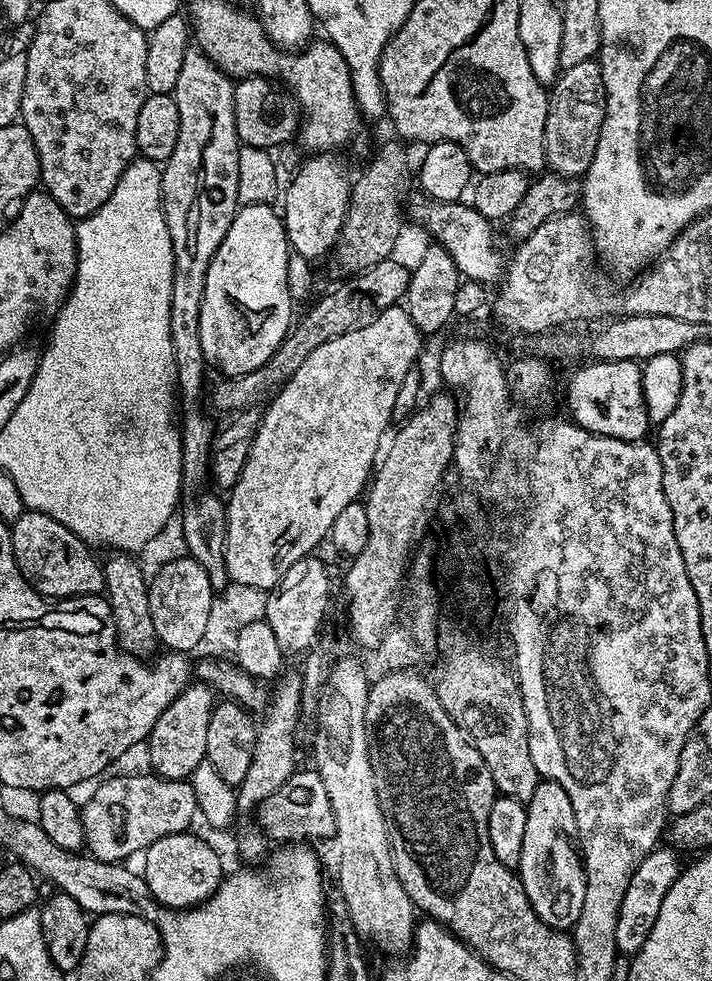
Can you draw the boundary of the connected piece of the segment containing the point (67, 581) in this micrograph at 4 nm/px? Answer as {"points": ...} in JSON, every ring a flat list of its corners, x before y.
{"points":[[25,510,17,520,11,521,12,549,14,558,20,567,20,573,26,577,29,586,41,596,49,598,67,598,70,596,98,596,104,592,104,570,101,561,92,557,93,549,80,540,62,522,55,521,45,513]]}

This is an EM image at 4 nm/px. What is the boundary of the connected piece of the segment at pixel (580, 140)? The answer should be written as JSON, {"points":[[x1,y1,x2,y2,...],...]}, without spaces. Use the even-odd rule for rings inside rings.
{"points":[[595,59,578,62,578,66,563,69,551,85,544,135,544,162,551,171,569,178,583,177,590,162,604,121,604,83,599,63]]}

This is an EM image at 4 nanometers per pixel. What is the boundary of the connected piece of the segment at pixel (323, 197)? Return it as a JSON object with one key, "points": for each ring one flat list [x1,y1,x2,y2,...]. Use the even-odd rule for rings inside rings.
{"points":[[312,154,296,172,292,185,282,192,282,219,288,235,288,246,293,252,311,262,333,251,340,239,342,222,346,218,348,199,352,197,353,181,336,154]]}

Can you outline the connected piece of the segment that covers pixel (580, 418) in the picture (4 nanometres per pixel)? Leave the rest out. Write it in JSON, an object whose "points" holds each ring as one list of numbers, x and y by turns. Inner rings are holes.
{"points":[[602,360,599,362,588,362,585,368,580,368,568,380,568,408,572,411,571,419,579,424,588,432,593,432,599,436,609,436,610,438,618,438,619,440,644,440,647,437,648,428,650,429,650,421,646,414,646,398,642,394,642,374,640,373,641,365,634,360]]}

